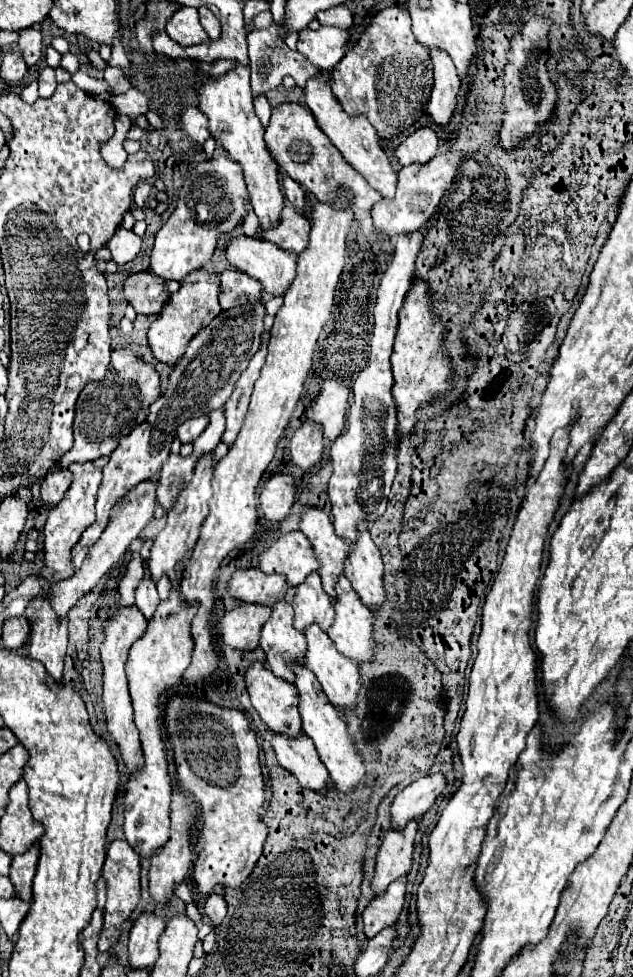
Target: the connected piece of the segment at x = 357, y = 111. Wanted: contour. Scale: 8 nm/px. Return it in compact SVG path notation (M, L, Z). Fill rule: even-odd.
M386 7L362 33L358 43L346 51L344 59L330 75L336 101L348 115L364 115L374 125L380 139L394 139L424 115L428 93L432 91L432 61L428 49L412 33L410 17L404 7Z

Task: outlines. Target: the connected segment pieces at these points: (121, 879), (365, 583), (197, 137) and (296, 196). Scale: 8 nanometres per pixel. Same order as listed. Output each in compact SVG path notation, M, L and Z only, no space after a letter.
M114 841L110 845L106 863L102 869L102 877L108 883L108 901L106 901L106 909L104 909L104 927L100 933L98 949L100 949L100 953L106 953L118 943L122 925L130 919L132 911L136 909L136 905L140 901L140 857L136 857L136 851L132 851L126 841Z
M362 531L358 535L358 543L352 545L344 575L370 611L378 611L382 607L386 601L384 563L368 531Z
M194 107L184 109L184 113L182 113L180 121L182 121L184 131L192 137L192 141L194 141L194 143L204 143L204 141L210 137L208 121L206 121L204 113L200 113L198 109L194 109Z
M284 177L284 181L282 181L282 185L284 185L284 195L286 195L286 199L294 205L294 207L304 207L304 203L306 203L306 193L304 193L304 189L294 181L294 179L290 179L290 177Z

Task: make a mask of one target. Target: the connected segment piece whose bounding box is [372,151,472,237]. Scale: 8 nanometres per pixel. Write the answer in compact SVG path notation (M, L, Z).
M442 151L438 153L430 163L424 167L418 167L418 163L402 167L398 171L398 189L394 199L382 199L372 209L372 219L376 231L384 231L390 237L418 231L426 225L426 221L436 213L442 197L454 189L454 181L460 175L460 165L464 159L470 159L472 155L464 155L462 151Z

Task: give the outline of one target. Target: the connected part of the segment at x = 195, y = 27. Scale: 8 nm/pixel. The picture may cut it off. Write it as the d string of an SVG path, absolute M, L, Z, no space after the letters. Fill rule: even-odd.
M180 7L166 25L166 33L172 41L180 43L180 45L198 45L204 41L210 41L206 31L202 29L200 21L198 21L198 11L196 9L188 9L188 7Z

